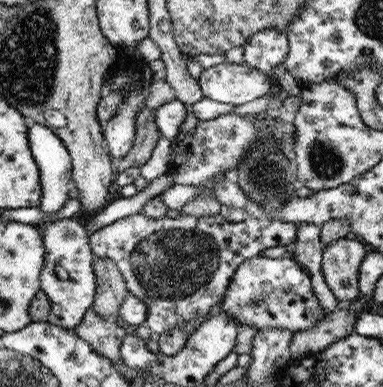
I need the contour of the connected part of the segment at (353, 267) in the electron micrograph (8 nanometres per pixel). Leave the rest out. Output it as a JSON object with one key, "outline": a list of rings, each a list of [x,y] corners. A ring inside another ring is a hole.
{"outline":[[[344,237],[324,246],[321,271],[325,283],[338,300],[354,300],[360,295],[359,273],[367,246],[356,237]]]}

